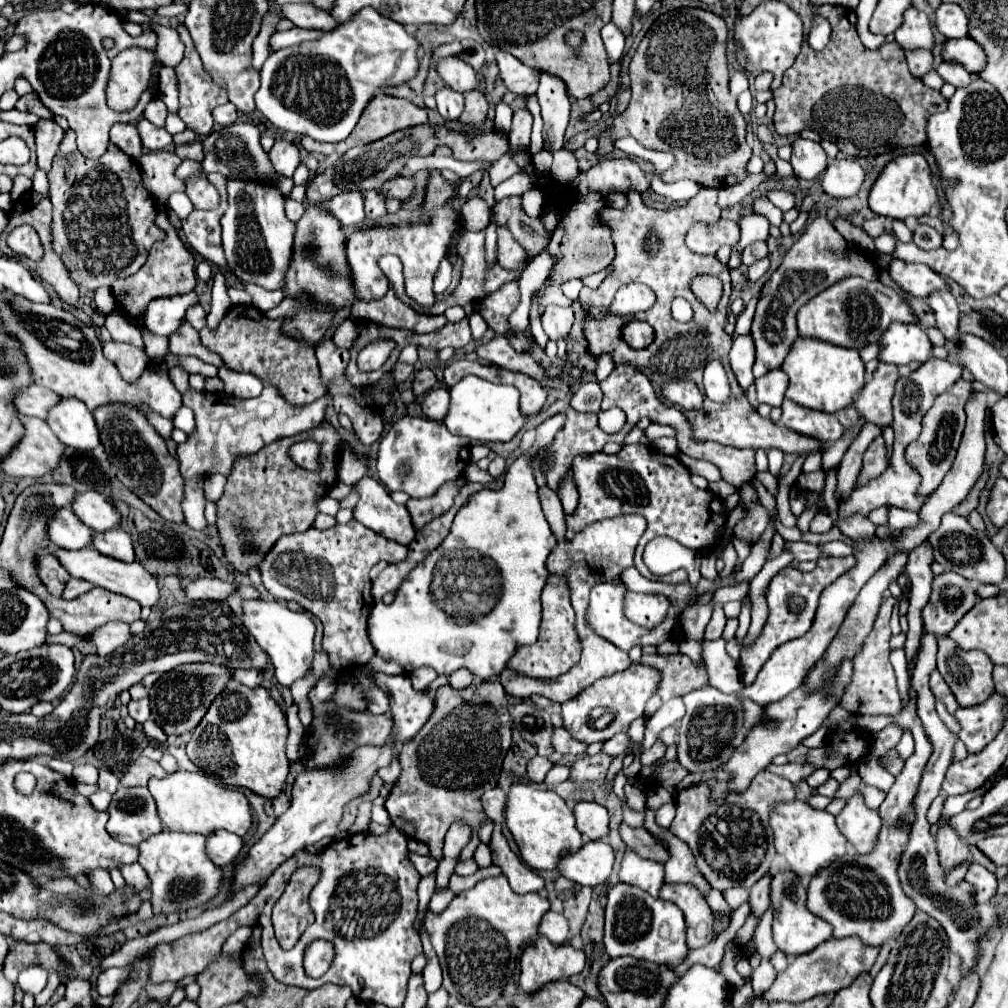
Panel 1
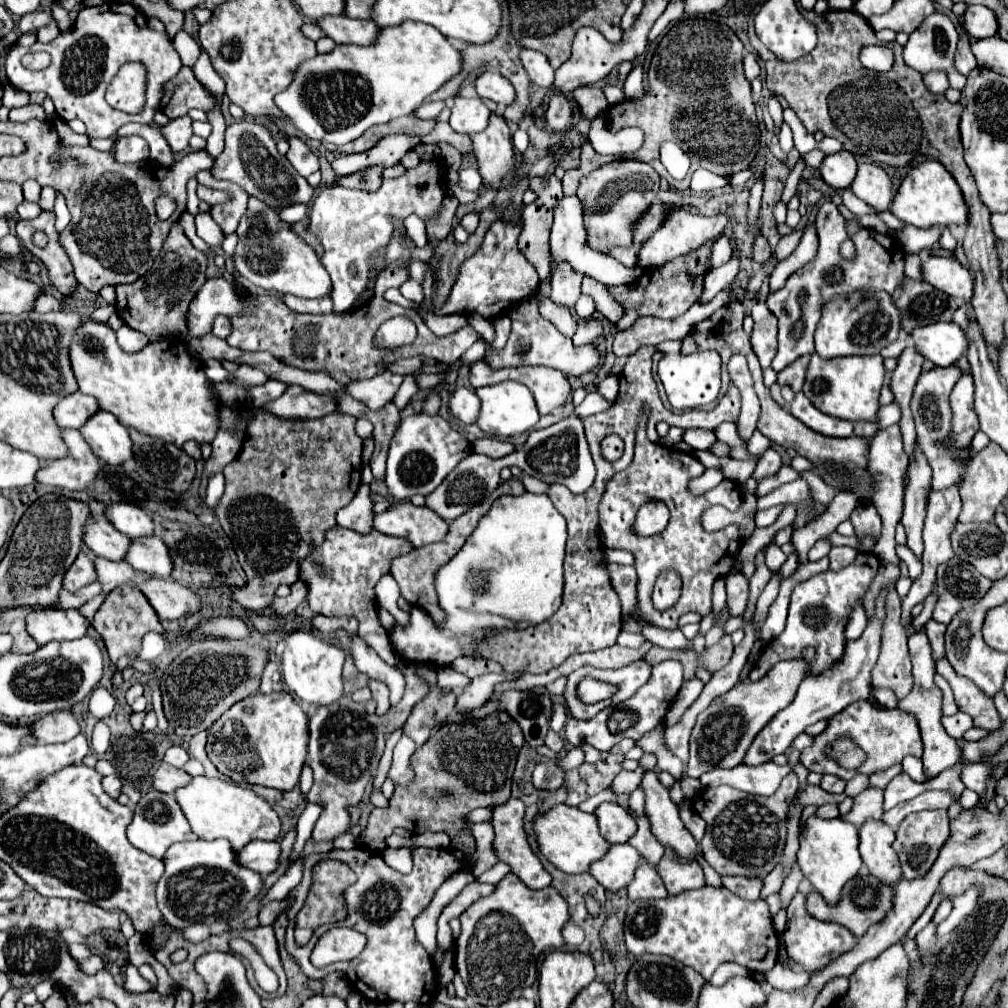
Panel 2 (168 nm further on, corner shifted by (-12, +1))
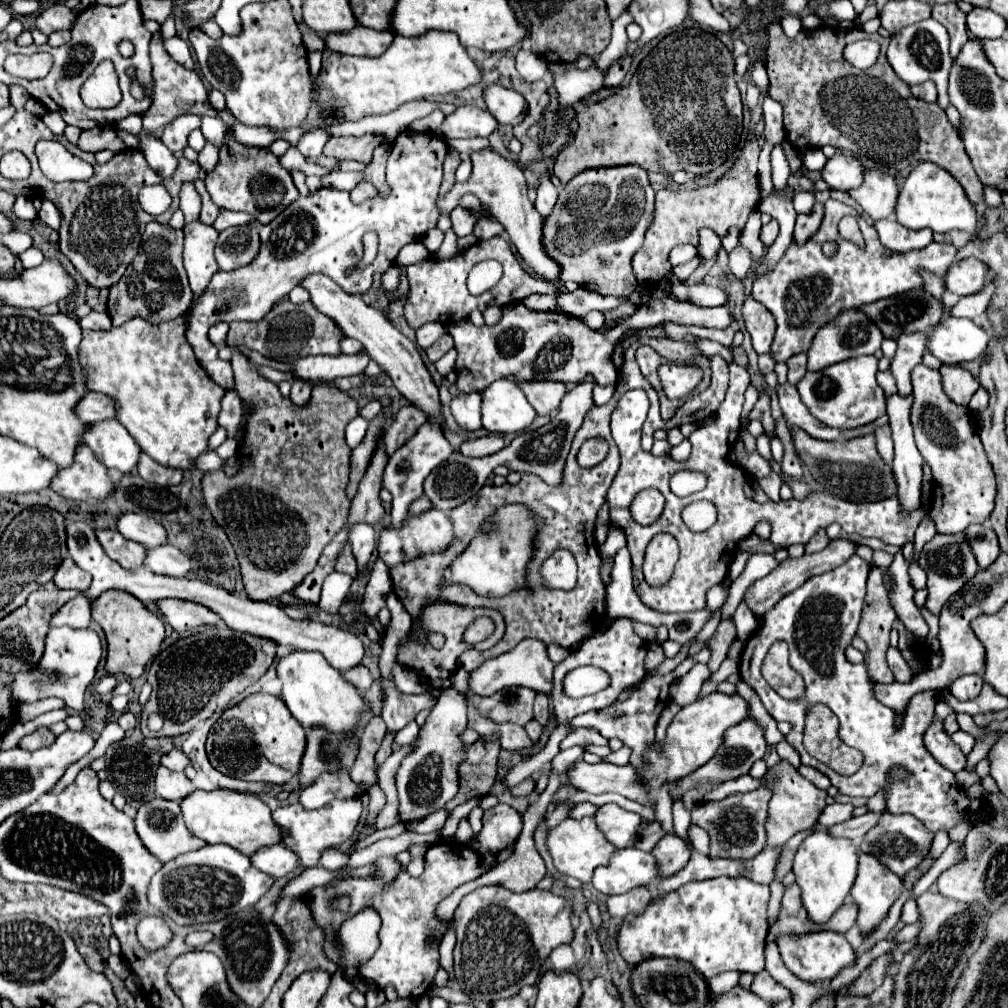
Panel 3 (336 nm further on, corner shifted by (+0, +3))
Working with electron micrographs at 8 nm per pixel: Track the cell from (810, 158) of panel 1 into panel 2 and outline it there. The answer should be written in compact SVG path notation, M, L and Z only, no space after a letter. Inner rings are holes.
M840 150L826 154L818 170L822 180L832 188L848 188L852 184L852 178L856 176L856 160L850 152Z

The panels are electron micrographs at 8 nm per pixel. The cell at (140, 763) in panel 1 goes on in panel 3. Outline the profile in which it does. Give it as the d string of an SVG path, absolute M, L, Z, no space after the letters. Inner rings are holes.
M158 766L156 772L156 794L164 800L184 800L196 786L182 772L172 772L164 766Z

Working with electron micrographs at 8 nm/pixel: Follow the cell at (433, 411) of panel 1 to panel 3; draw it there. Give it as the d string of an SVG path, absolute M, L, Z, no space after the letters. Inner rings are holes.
M460 394L452 400L452 414L460 428L464 430L478 430L482 426L482 412L480 412L482 396L480 394Z

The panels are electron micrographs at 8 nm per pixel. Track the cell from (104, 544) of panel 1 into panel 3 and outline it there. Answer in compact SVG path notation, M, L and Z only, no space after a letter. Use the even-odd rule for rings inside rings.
M172 544L148 550L148 560L144 560L144 566L156 574L174 576L174 578L184 578L192 570L190 558Z

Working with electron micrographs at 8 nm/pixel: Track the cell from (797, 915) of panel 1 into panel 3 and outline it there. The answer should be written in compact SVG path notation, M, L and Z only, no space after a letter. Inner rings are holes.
M826 930L812 932L810 936L780 936L778 948L780 948L780 954L782 954L786 968L806 982L832 980L842 968L852 966L856 962L854 950L848 944L846 936L836 934L836 932L826 932Z

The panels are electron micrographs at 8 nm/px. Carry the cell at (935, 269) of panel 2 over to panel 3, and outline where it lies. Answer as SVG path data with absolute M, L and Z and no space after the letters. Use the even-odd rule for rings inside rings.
M968 258L960 264L952 264L946 276L946 290L956 292L958 296L968 296L980 292L988 280L994 280L994 272L990 266L976 258Z

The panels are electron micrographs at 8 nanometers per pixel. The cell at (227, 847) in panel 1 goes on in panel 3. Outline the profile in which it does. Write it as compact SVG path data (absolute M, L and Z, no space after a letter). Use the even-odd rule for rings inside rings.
M276 844L272 848L262 848L250 860L252 860L252 864L256 864L256 868L260 868L262 872L276 876L276 878L282 878L302 866L298 854L294 854L284 844Z

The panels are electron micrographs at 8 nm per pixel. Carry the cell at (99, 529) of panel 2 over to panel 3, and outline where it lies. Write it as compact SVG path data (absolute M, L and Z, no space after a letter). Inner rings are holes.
M96 530L96 538L112 560L116 560L126 570L136 570L144 564L146 548L120 536L118 530Z

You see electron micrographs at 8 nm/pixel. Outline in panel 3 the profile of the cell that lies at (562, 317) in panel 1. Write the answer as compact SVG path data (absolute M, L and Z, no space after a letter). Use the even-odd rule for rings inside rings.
M490 148L484 152L472 154L472 166L474 168L472 168L472 176L468 182L454 184L448 194L444 194L436 200L436 208L440 210L440 214L450 214L458 206L462 194L466 194L466 192L476 194L482 200L482 204L490 210L490 214L506 228L506 232L510 234L510 240L514 242L524 264L528 268L532 268L538 276L544 276L546 280L558 280L560 266L554 260L548 260L548 256L544 256L544 248L540 248L542 216L536 212L532 202L528 200L528 194L526 194L528 186L526 186L522 170L514 162L508 162L502 156L498 156Z

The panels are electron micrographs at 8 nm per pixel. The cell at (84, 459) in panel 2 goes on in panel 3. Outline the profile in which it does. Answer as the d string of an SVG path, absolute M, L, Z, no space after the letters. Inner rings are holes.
M80 444L80 450L76 450L76 464L60 470L60 476L52 482L52 490L78 502L104 502L114 494L116 484L108 476L108 468L94 458L92 450Z

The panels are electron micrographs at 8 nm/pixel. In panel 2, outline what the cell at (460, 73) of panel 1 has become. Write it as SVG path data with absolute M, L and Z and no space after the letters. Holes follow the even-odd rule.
M482 72L476 82L474 88L478 92L480 98L490 98L494 102L502 102L502 104L512 104L514 102L514 88L512 84L500 76L498 72Z

